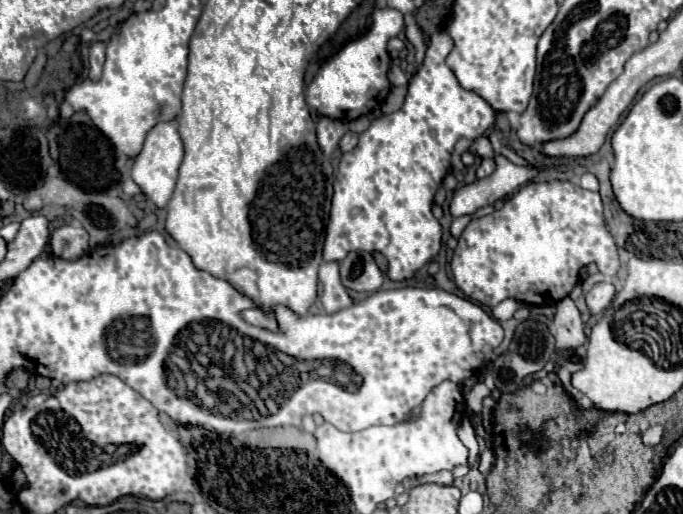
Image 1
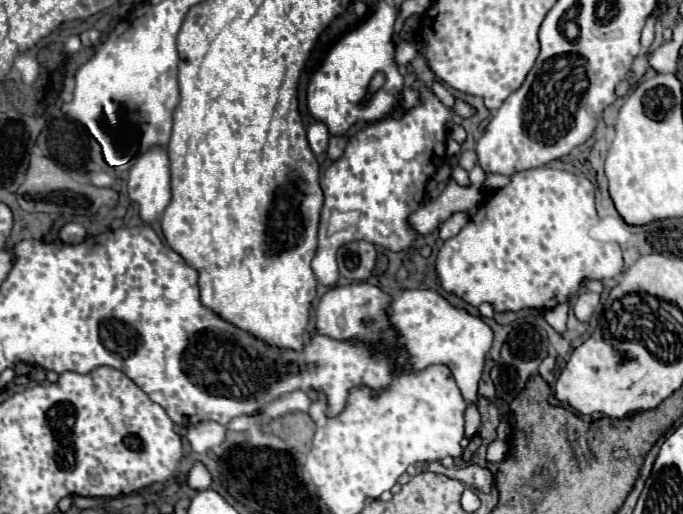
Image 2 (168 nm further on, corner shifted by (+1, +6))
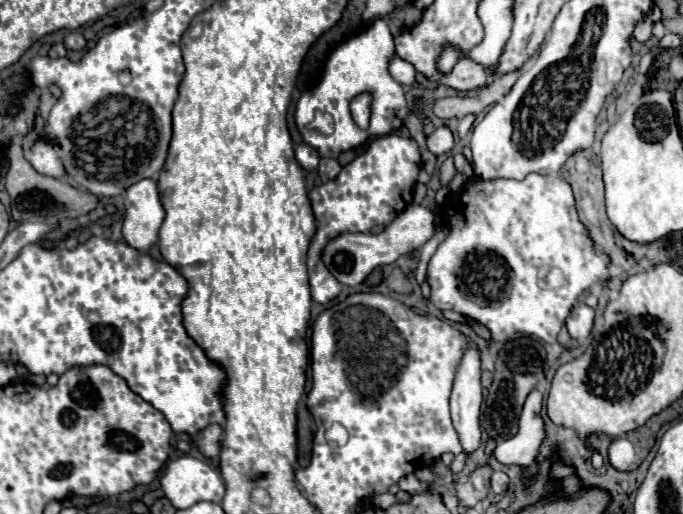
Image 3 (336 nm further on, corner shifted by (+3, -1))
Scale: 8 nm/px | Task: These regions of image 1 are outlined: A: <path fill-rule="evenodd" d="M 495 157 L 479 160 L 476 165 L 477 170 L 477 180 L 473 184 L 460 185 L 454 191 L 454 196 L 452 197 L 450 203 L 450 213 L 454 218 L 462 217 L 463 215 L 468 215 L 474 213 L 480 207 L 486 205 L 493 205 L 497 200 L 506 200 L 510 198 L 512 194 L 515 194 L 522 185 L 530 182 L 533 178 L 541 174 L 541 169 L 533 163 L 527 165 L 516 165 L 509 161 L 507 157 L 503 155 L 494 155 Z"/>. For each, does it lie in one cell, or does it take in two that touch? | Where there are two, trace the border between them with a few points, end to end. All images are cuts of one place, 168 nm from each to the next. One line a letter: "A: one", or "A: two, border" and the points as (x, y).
A: two, border (493, 158), (495, 166), (493, 170), (487, 176), (477, 179)

